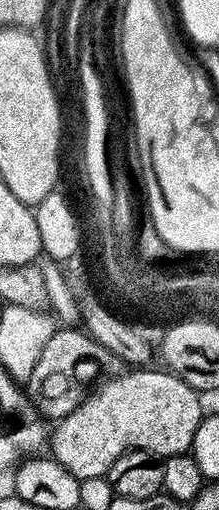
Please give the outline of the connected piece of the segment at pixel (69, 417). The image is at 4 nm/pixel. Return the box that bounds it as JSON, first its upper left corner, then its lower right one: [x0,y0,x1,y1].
[51,369,203,480]

